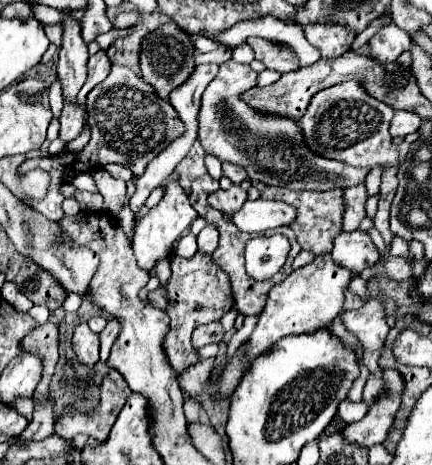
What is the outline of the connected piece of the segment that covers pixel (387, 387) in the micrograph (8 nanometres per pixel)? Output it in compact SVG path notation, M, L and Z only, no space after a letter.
M382 369L384 389L382 395L368 407L368 413L358 423L350 423L344 427L344 437L362 447L372 447L382 443L394 423L394 415L402 403L404 381L396 369Z

